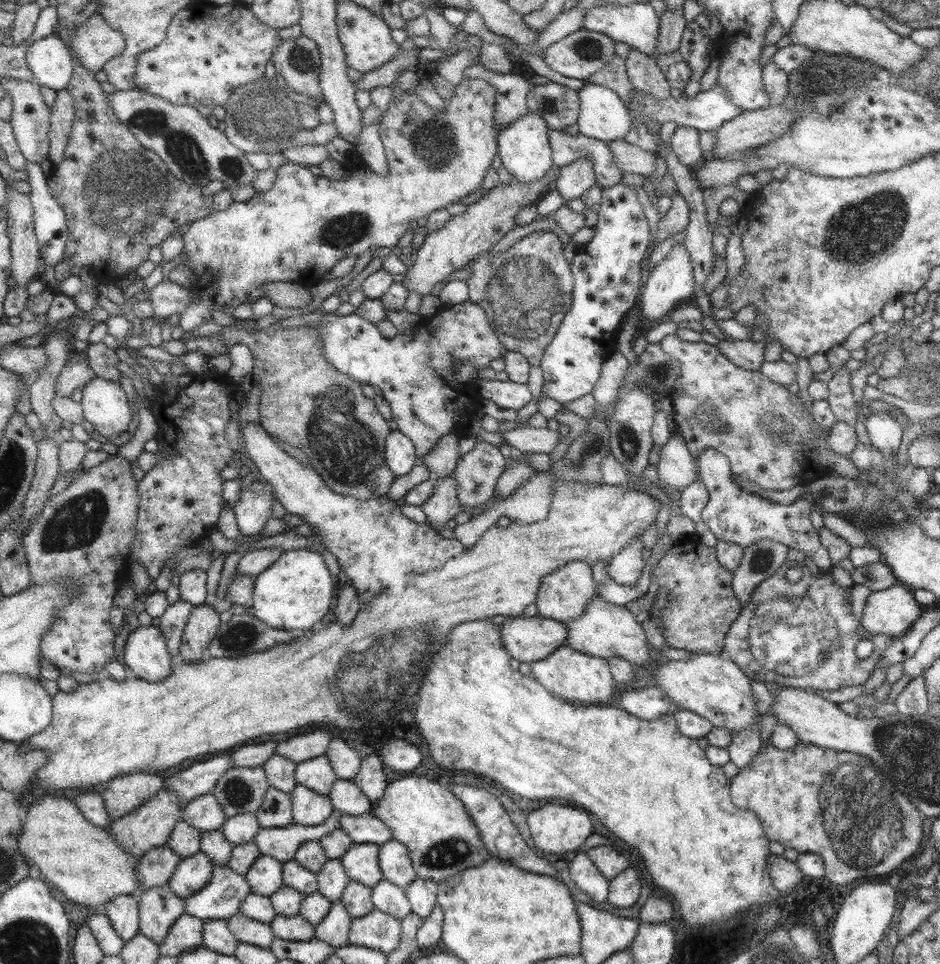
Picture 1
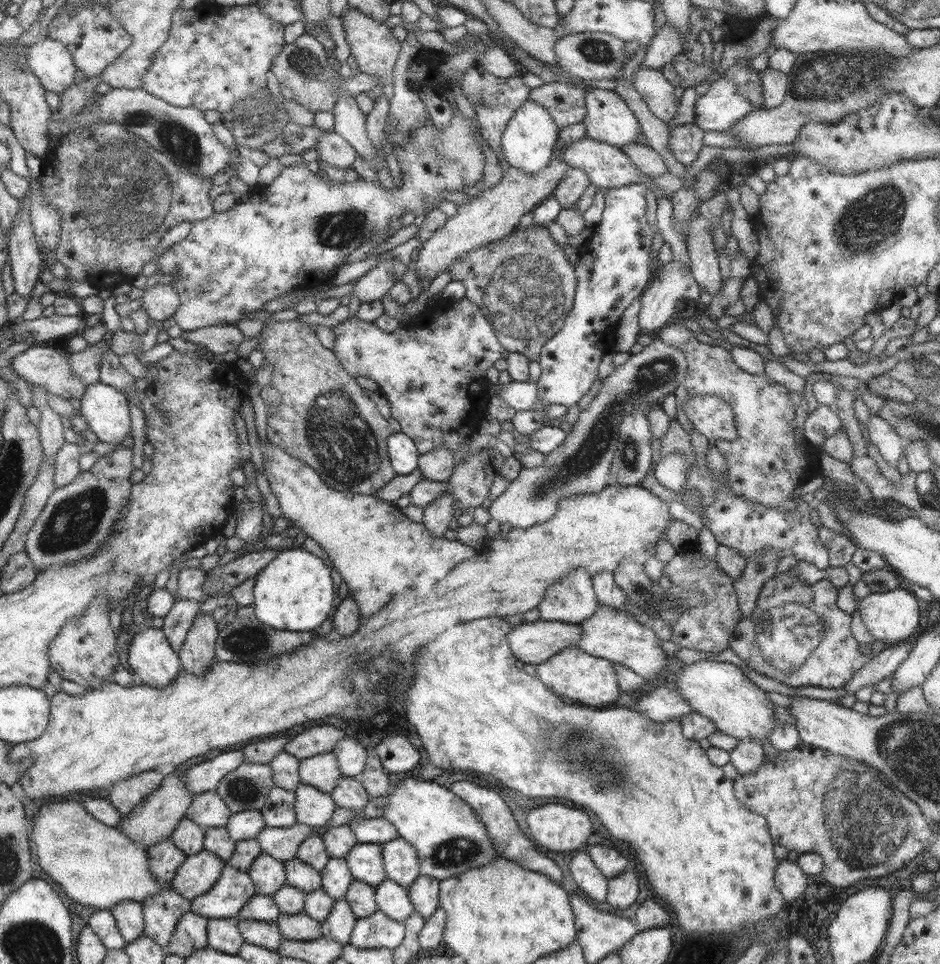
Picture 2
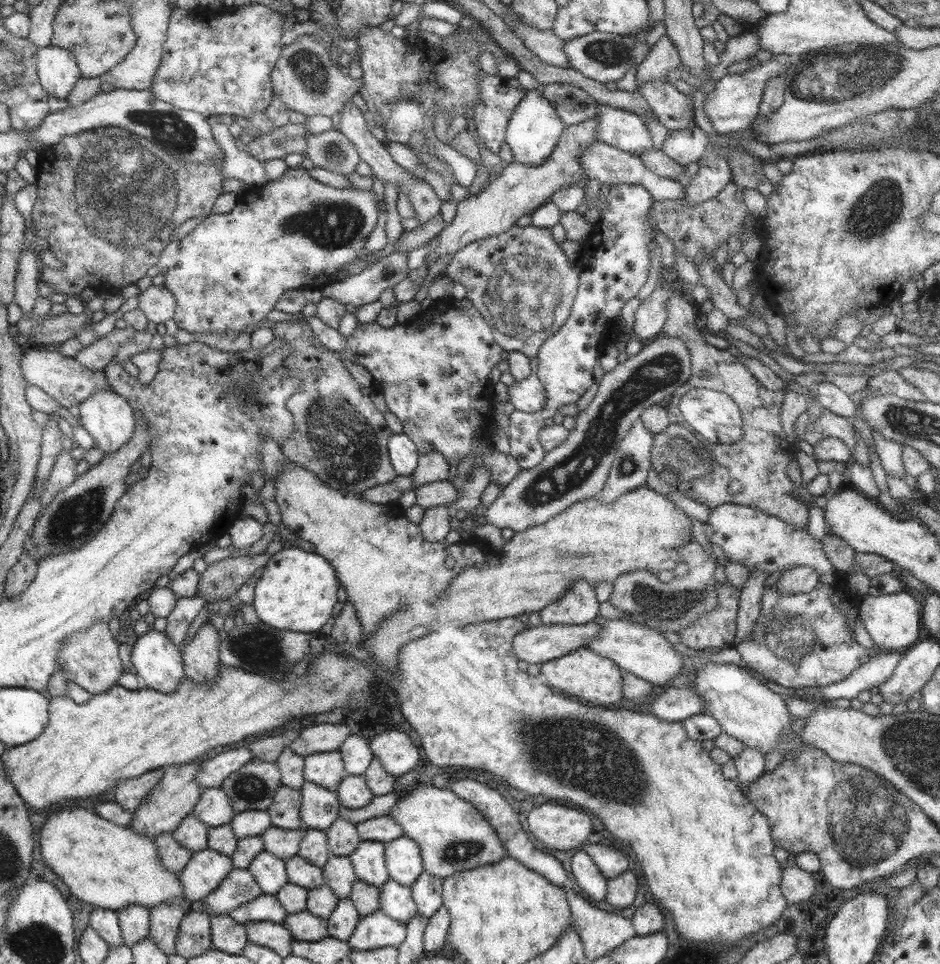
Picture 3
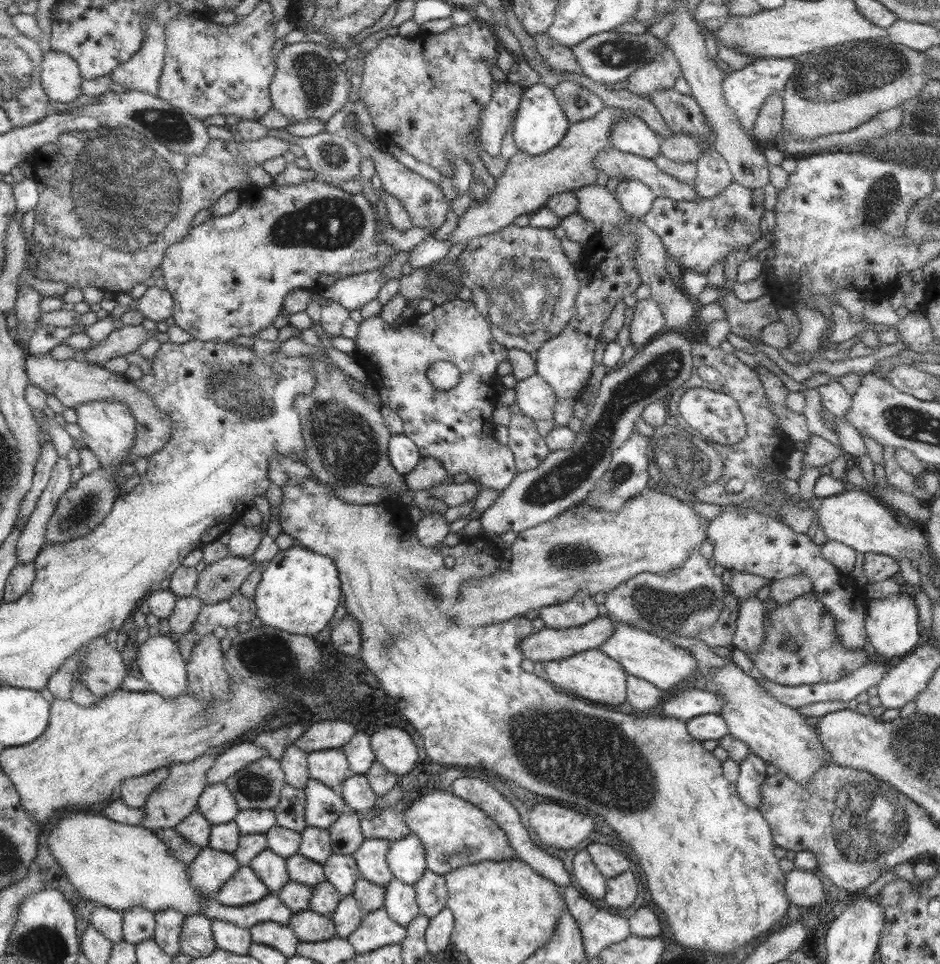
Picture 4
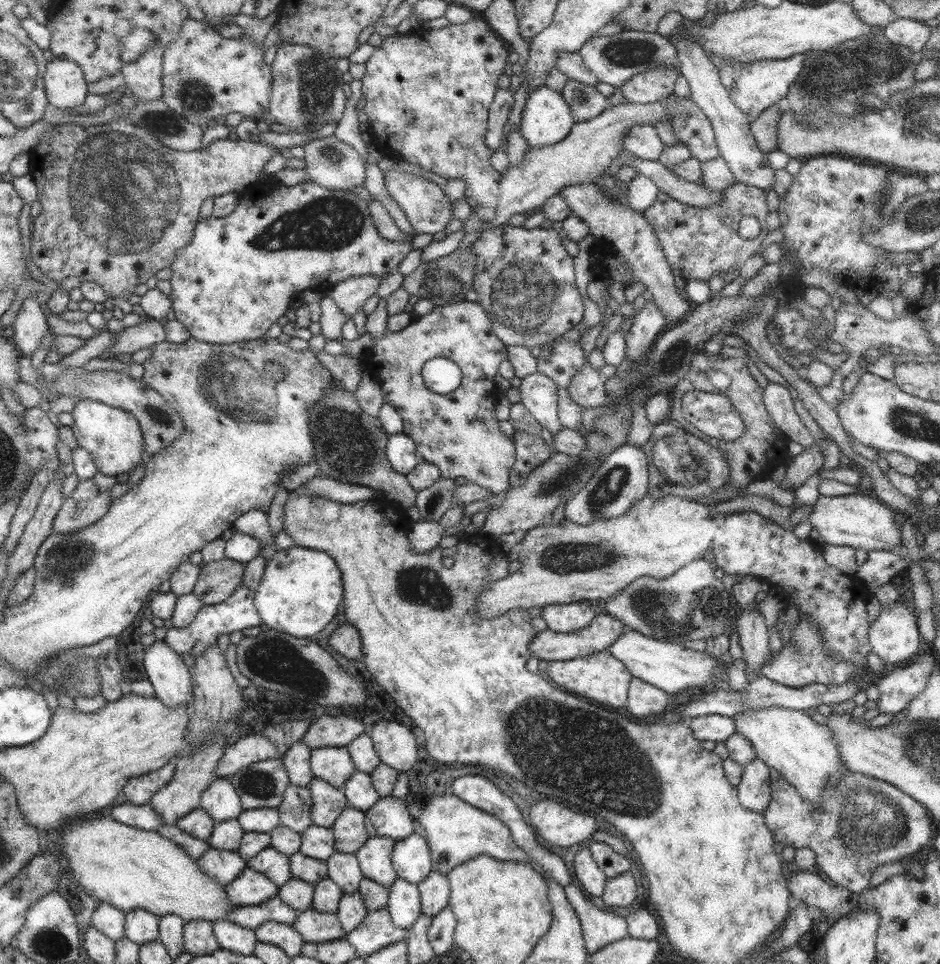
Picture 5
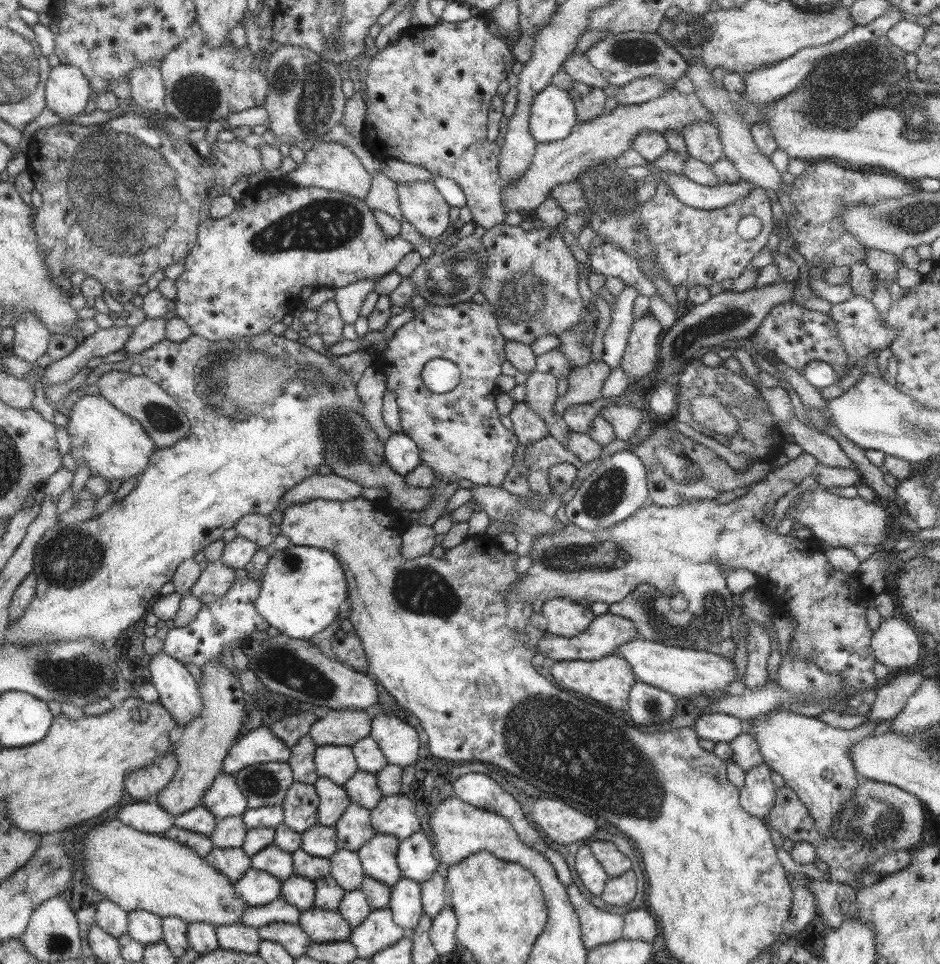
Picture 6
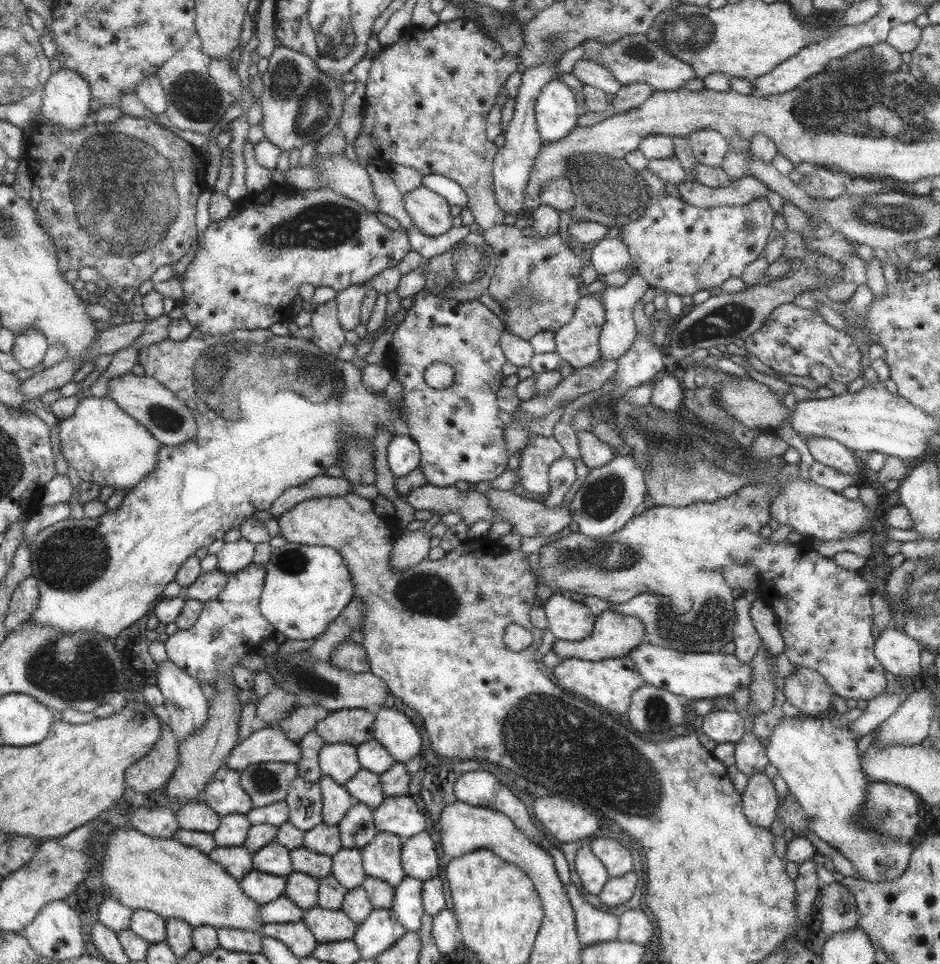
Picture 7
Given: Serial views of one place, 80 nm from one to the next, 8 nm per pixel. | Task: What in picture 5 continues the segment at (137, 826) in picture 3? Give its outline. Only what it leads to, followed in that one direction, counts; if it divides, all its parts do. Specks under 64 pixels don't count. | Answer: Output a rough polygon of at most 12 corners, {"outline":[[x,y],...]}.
{"outline":[[216,646],[194,658],[187,757],[151,800],[174,825],[201,806],[241,694]]}

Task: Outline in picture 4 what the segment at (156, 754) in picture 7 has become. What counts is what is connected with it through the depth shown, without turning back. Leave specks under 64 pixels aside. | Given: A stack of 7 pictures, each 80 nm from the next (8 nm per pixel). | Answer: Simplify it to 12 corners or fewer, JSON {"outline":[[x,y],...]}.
{"outline":[[161,768],[131,778],[120,786],[120,800],[143,808],[149,796],[167,778]]}

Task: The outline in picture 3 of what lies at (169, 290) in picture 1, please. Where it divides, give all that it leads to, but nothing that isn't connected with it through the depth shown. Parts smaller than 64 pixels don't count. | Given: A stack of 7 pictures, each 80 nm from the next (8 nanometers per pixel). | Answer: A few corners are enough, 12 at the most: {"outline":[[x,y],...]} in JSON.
{"outline":[[163,286],[137,296],[138,308],[152,323],[174,316],[175,300]]}

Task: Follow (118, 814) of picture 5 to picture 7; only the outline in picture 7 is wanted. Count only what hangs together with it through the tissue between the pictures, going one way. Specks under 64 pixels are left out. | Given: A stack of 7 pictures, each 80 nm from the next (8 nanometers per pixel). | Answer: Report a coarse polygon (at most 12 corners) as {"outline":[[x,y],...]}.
{"outline":[[169,806],[133,807],[127,821],[147,836],[179,829]]}

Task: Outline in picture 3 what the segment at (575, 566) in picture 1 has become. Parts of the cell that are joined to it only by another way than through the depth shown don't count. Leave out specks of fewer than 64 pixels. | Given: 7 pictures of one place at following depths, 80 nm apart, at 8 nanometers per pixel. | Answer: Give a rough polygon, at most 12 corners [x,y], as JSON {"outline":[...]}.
{"outline":[[577,579],[541,611],[541,625],[597,618],[597,593]]}

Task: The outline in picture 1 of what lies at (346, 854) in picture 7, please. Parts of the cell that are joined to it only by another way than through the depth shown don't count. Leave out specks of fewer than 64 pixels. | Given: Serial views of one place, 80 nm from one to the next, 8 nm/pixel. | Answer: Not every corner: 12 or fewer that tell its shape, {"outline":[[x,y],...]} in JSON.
{"outline":[[327,859],[314,875],[316,892],[330,904],[351,881],[339,859]]}

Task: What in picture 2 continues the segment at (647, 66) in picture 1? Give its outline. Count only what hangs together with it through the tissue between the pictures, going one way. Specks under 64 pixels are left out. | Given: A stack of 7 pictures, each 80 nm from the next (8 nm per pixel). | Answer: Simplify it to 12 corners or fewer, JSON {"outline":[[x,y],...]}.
{"outline":[[641,63],[632,87],[665,124],[675,116],[673,87]]}

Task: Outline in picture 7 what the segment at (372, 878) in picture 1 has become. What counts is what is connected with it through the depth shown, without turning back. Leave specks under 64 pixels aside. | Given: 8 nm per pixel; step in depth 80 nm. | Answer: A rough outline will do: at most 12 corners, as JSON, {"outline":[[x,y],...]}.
{"outline":[[379,832],[360,848],[367,877],[406,878],[402,839]]}

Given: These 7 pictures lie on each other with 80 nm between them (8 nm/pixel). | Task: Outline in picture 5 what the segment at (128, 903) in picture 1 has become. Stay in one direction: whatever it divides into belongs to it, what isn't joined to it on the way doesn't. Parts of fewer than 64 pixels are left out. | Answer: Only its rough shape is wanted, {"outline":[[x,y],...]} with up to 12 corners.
{"outline":[[126,913],[126,937],[144,945],[159,938],[159,915]]}

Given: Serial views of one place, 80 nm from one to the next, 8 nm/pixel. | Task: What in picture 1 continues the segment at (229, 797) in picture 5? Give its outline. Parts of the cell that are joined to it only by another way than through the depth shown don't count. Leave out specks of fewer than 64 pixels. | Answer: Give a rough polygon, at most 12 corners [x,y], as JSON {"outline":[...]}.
{"outline":[[209,793],[182,809],[182,821],[202,833],[226,822],[217,798]]}

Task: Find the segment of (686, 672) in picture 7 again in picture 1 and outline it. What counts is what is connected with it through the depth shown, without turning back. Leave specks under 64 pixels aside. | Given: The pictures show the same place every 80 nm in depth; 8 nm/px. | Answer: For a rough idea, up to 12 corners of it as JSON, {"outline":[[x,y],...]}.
{"outline":[[597,595],[563,622],[565,644],[589,656],[647,664],[640,623]]}

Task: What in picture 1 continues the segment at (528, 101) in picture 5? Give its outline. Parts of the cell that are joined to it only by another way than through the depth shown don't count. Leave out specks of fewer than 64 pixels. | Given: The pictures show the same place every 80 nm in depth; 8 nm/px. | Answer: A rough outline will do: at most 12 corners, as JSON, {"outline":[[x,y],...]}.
{"outline":[[525,116],[498,131],[501,166],[529,184],[551,168],[549,128]]}

